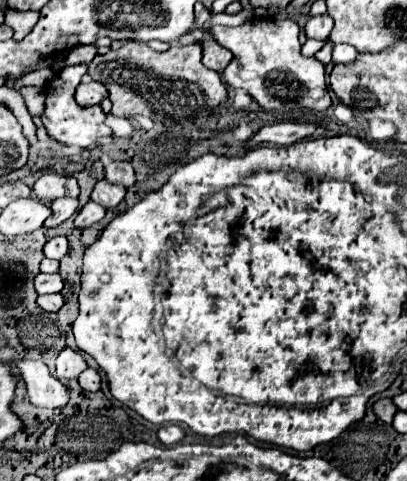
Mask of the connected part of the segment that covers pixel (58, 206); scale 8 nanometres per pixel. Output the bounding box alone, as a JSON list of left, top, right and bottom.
[44,197,78,229]

